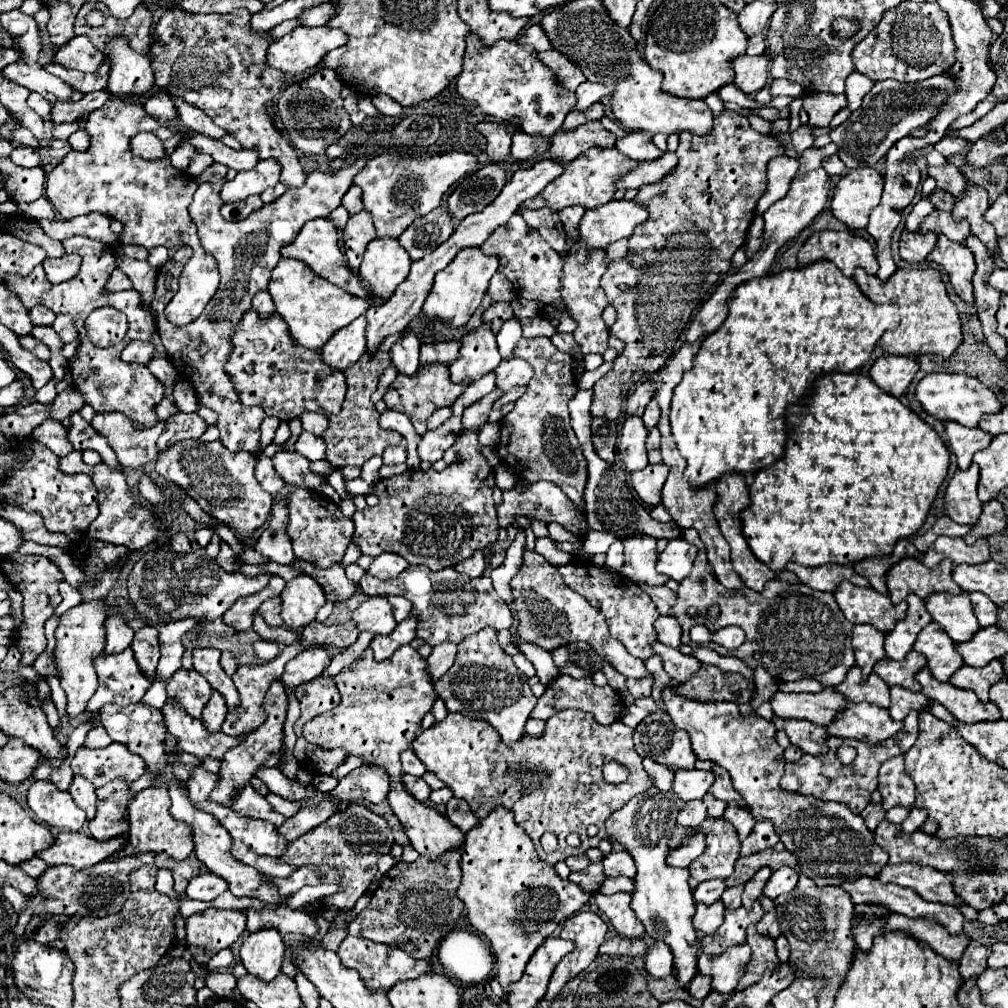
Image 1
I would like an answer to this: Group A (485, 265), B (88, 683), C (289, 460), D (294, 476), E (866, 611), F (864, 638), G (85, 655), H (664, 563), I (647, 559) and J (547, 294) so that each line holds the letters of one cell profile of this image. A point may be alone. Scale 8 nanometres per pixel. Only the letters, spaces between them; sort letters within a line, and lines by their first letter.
A
B G
C D
E
F
H
I
J

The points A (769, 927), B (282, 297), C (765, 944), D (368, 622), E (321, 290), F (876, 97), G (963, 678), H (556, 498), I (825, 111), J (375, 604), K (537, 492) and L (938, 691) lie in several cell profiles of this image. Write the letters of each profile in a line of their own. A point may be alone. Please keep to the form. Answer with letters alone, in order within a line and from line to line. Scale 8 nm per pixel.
A
B E
C
D J
F
G
H K
I
L

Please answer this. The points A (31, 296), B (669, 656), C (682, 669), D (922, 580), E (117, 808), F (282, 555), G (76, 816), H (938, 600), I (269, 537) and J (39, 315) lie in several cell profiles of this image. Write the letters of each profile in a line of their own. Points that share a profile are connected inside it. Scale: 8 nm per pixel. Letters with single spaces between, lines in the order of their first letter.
A
B C
D
E
F I
G
H
J

